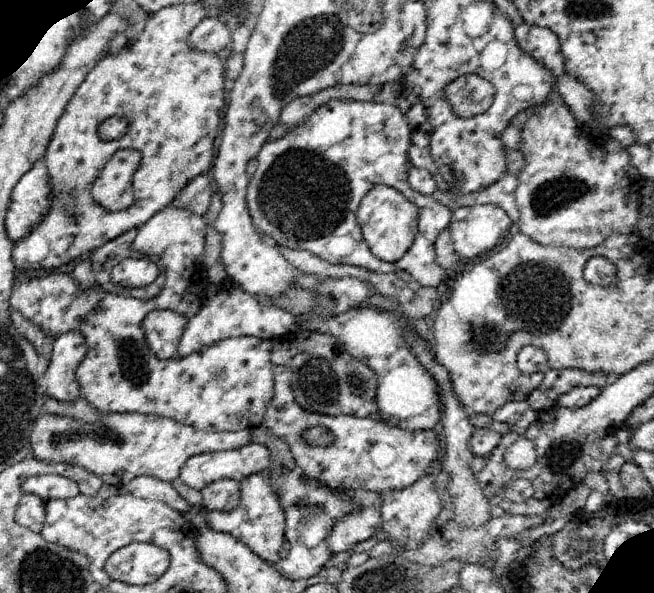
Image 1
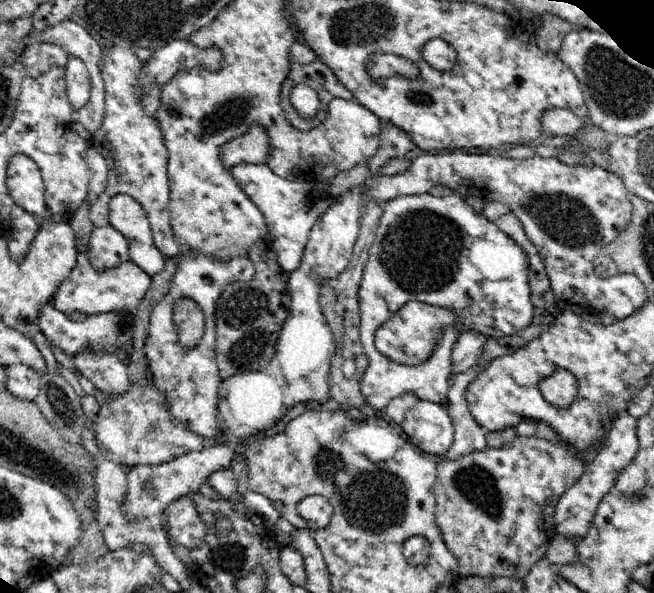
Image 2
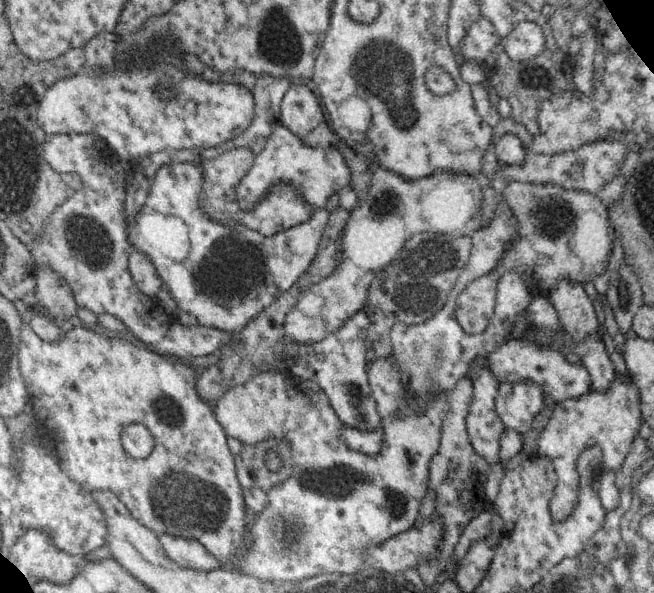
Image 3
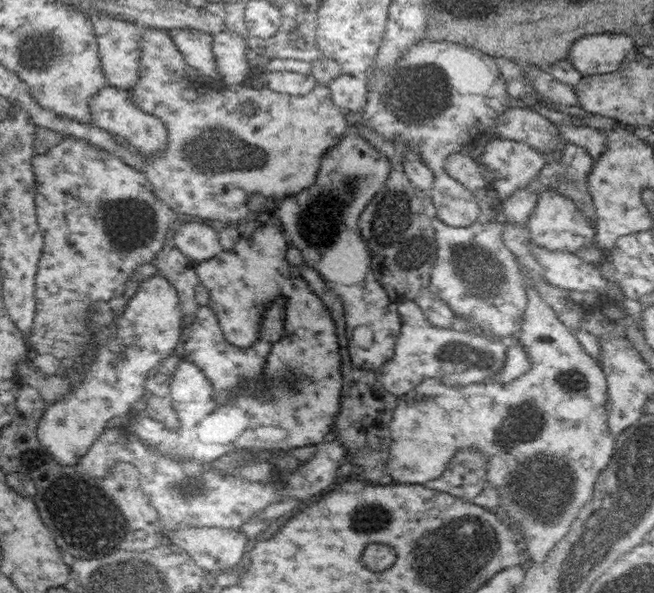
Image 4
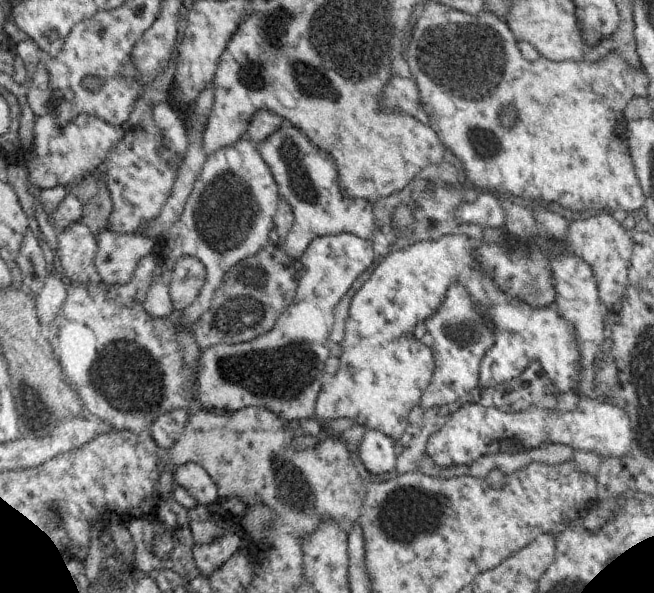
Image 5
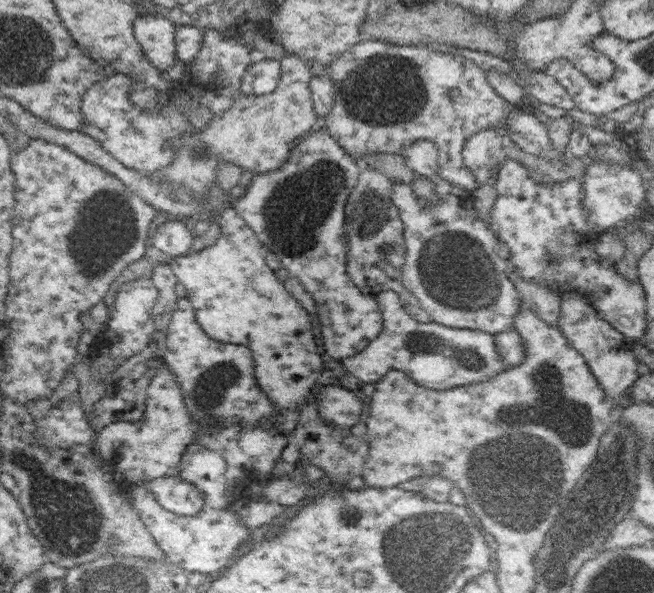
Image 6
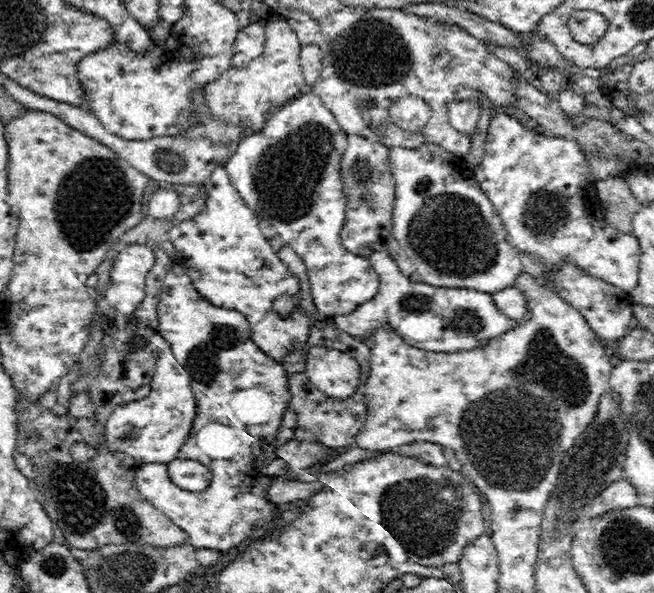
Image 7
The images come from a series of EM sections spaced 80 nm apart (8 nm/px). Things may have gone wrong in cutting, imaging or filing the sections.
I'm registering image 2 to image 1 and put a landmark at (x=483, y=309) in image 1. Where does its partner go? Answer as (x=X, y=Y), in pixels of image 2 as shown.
(x=353, y=451)

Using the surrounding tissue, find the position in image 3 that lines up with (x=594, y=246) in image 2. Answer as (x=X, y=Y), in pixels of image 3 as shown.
(x=74, y=206)

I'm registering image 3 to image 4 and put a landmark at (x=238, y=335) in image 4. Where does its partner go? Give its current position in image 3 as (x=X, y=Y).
(x=246, y=197)

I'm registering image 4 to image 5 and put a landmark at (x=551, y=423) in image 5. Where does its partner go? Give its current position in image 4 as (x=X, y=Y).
(x=111, y=395)

